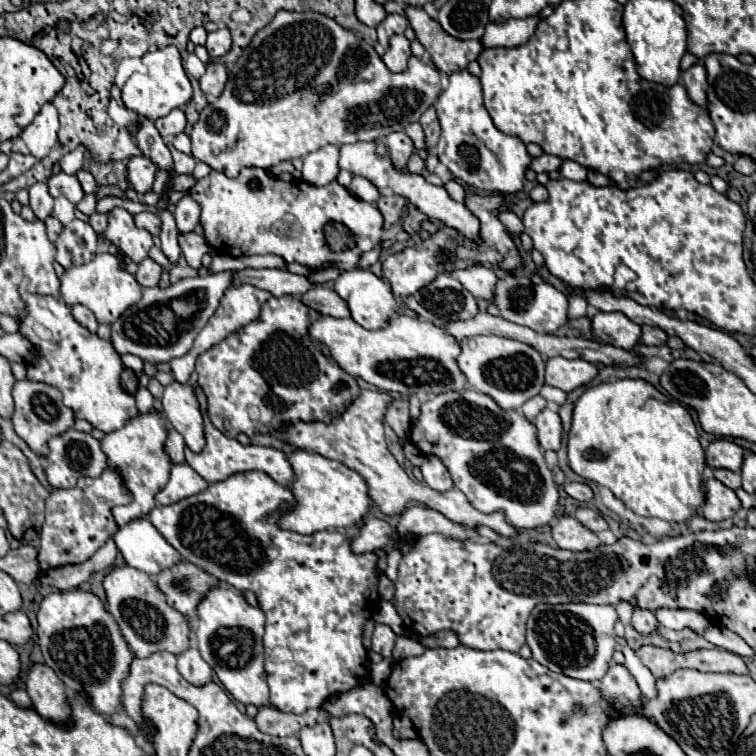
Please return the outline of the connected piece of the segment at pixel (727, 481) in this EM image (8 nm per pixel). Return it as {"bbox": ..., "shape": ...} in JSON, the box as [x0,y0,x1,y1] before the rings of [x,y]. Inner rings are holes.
{"bbox":[714,469,742,489],"shape":[[[714,469],[714,477],[720,479],[726,487],[732,487],[732,489],[742,487],[742,477],[740,477],[740,473],[736,473],[736,471],[728,471],[728,469]]]}

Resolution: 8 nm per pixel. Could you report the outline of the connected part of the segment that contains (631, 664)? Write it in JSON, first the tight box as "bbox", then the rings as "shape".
{"bbox":[624,647,656,697],"shape":[[[624,647],[624,657],[626,657],[626,669],[634,675],[640,691],[646,695],[646,697],[652,697],[656,695],[656,689],[654,689],[654,681],[656,677],[650,673],[650,669],[640,661],[640,657],[630,649],[630,647]]]}

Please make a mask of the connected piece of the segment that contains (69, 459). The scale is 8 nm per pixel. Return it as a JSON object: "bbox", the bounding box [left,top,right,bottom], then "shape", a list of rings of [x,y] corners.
{"bbox":[46,429,108,489],"shape":[[[68,429],[64,435],[52,437],[48,441],[48,445],[50,445],[50,455],[48,455],[46,477],[48,477],[50,485],[56,489],[74,487],[80,477],[98,477],[108,467],[108,459],[104,455],[104,451],[100,449],[100,441],[88,433]]]}

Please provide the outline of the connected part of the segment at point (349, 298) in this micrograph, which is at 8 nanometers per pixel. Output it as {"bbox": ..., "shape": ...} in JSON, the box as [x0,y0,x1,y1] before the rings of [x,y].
{"bbox":[334,269,398,329],"shape":[[[352,269],[352,271],[344,271],[336,281],[334,281],[334,291],[348,303],[352,319],[362,325],[364,329],[382,329],[386,327],[388,319],[392,319],[398,313],[398,303],[394,299],[392,287],[376,277],[372,271],[368,269]]]}

